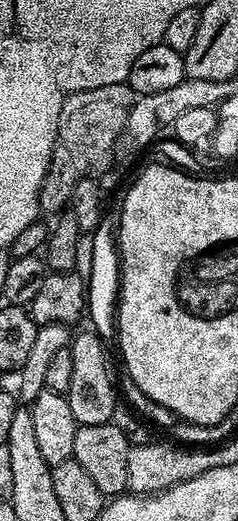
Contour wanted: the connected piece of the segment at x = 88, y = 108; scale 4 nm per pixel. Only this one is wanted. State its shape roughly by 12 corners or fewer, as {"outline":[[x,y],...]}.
{"outline":[[128,83],[62,99],[42,213],[112,166],[134,99]]}

